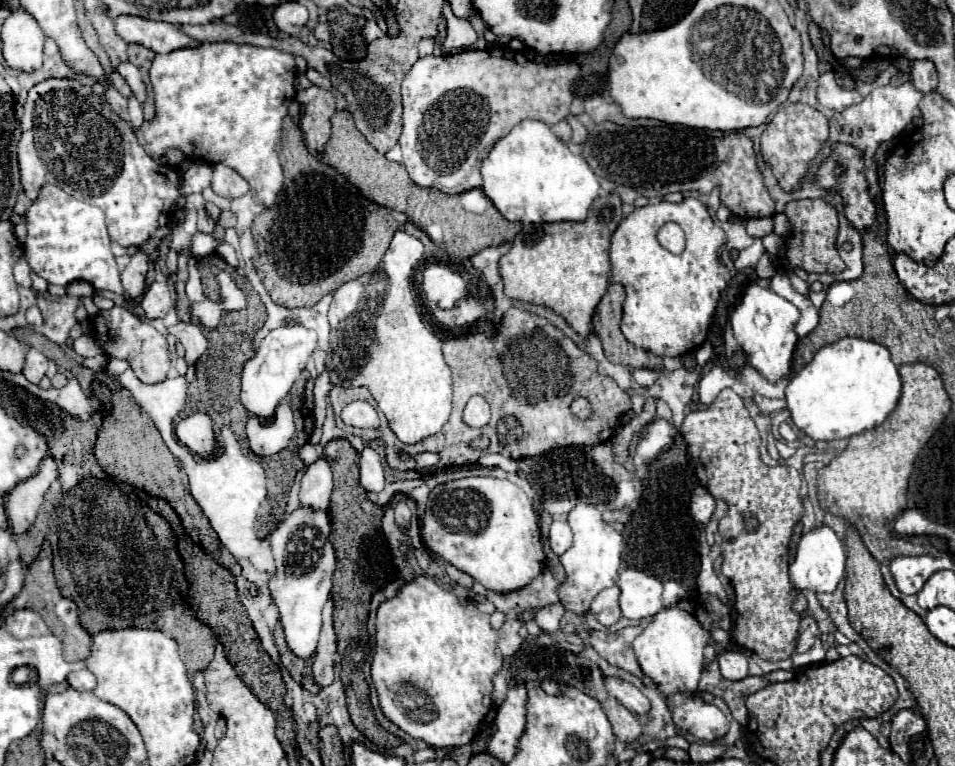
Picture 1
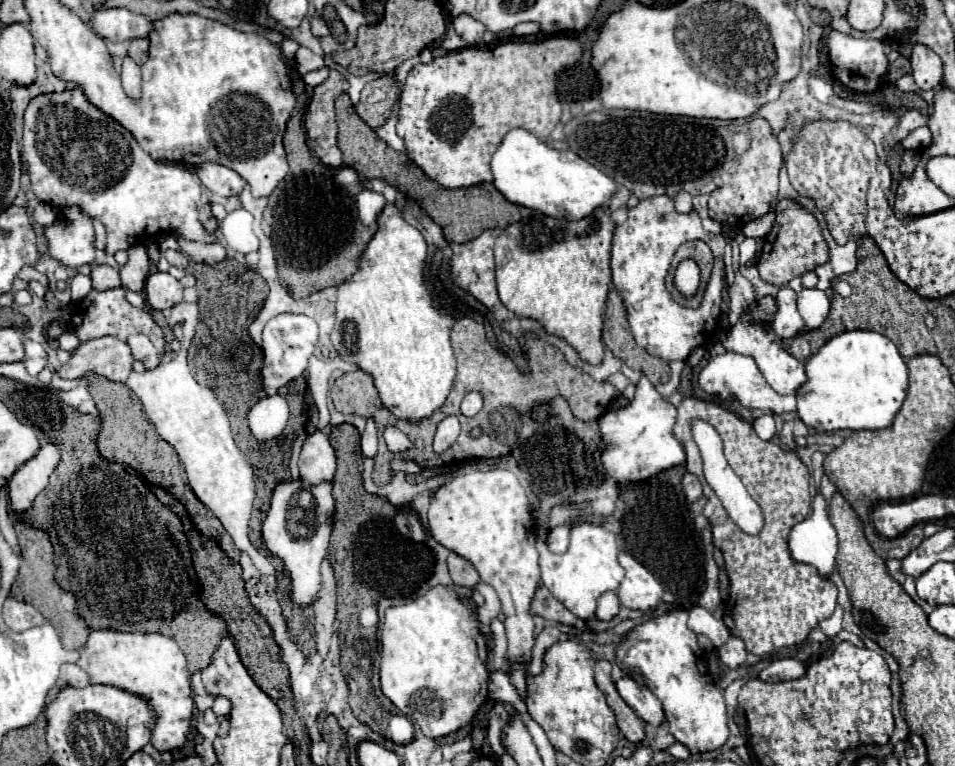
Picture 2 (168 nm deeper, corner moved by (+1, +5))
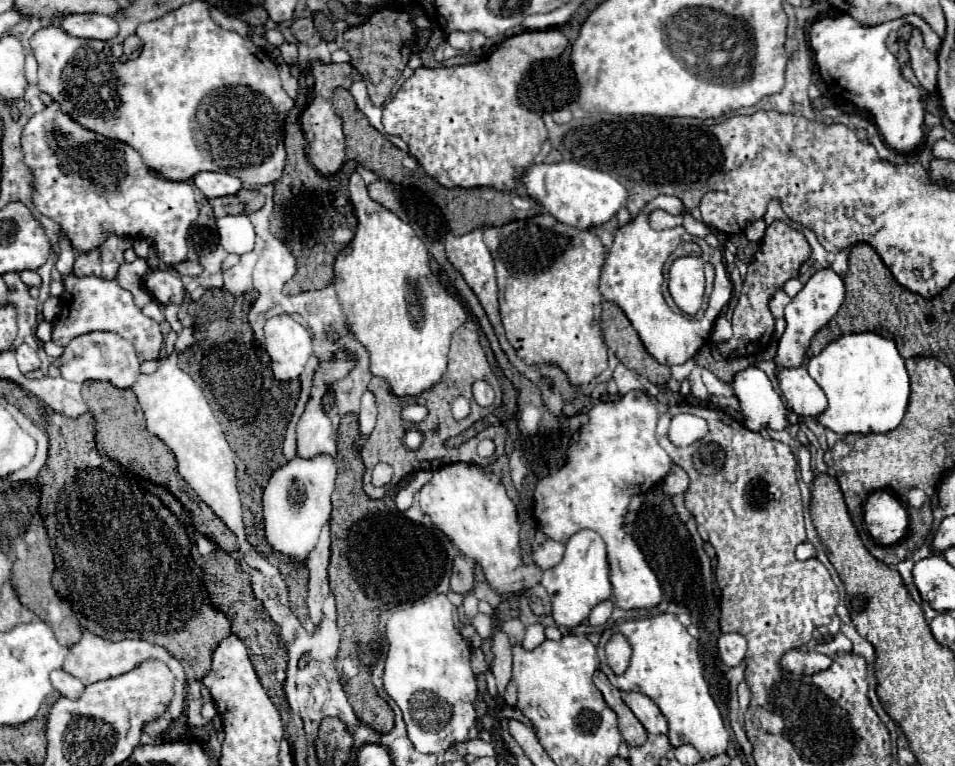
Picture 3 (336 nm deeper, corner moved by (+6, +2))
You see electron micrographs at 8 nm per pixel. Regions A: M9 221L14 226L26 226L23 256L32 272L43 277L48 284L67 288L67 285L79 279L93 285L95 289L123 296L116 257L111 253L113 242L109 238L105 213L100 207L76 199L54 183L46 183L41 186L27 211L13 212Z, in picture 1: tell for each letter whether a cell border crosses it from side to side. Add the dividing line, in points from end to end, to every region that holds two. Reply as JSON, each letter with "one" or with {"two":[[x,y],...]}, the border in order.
{"A":"one"}

